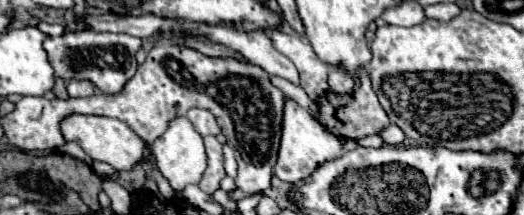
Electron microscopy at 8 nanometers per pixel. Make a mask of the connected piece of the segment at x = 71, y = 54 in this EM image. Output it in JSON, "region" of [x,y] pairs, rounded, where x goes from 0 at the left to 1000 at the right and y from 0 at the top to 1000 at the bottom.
{"region":[[[126,130],[118,167],[92,167],[84,186],[84,233],[92,251],[95,307],[103,316],[103,363],[134,372],[172,372],[198,437],[221,437],[260,335],[260,233],[271,214],[271,186],[248,158],[187,158],[176,140],[141,140]]]}

